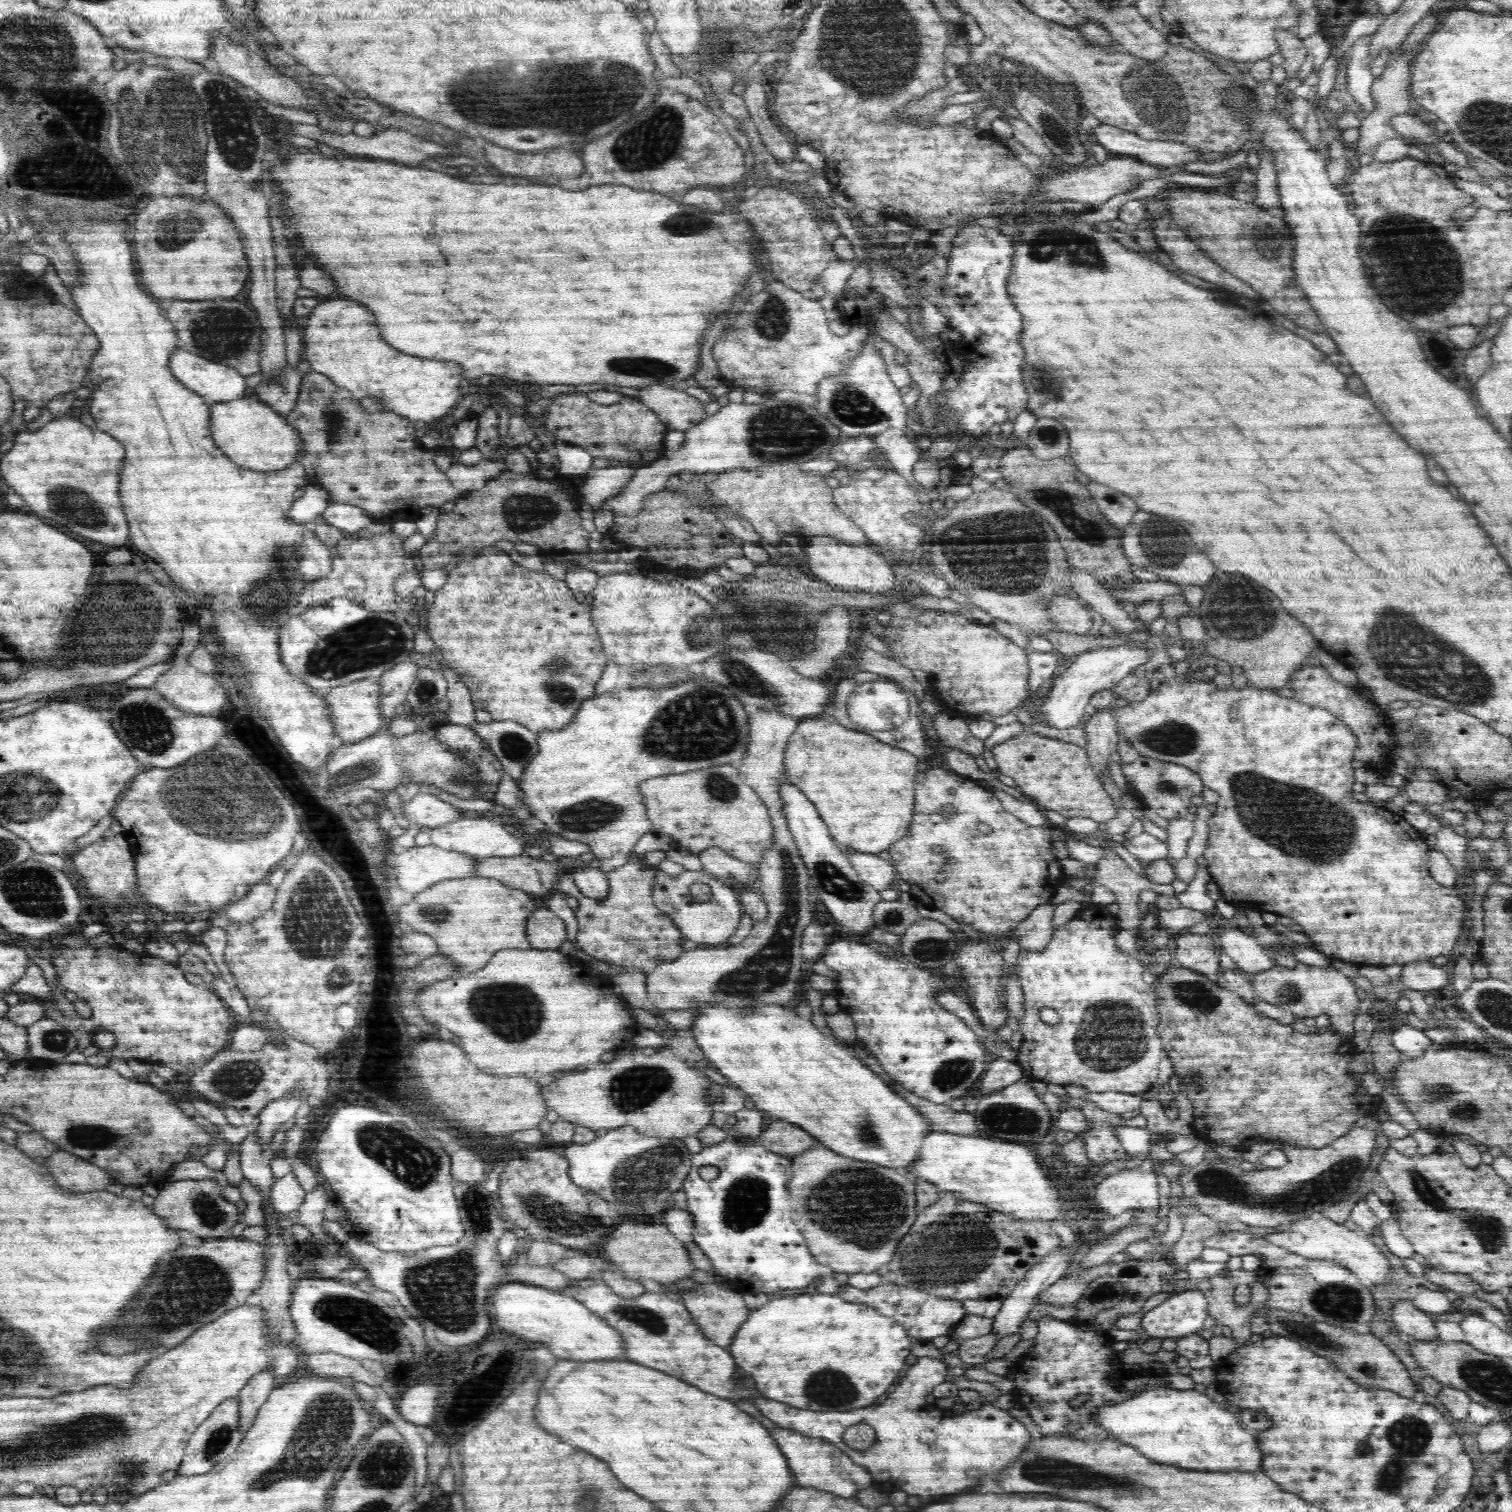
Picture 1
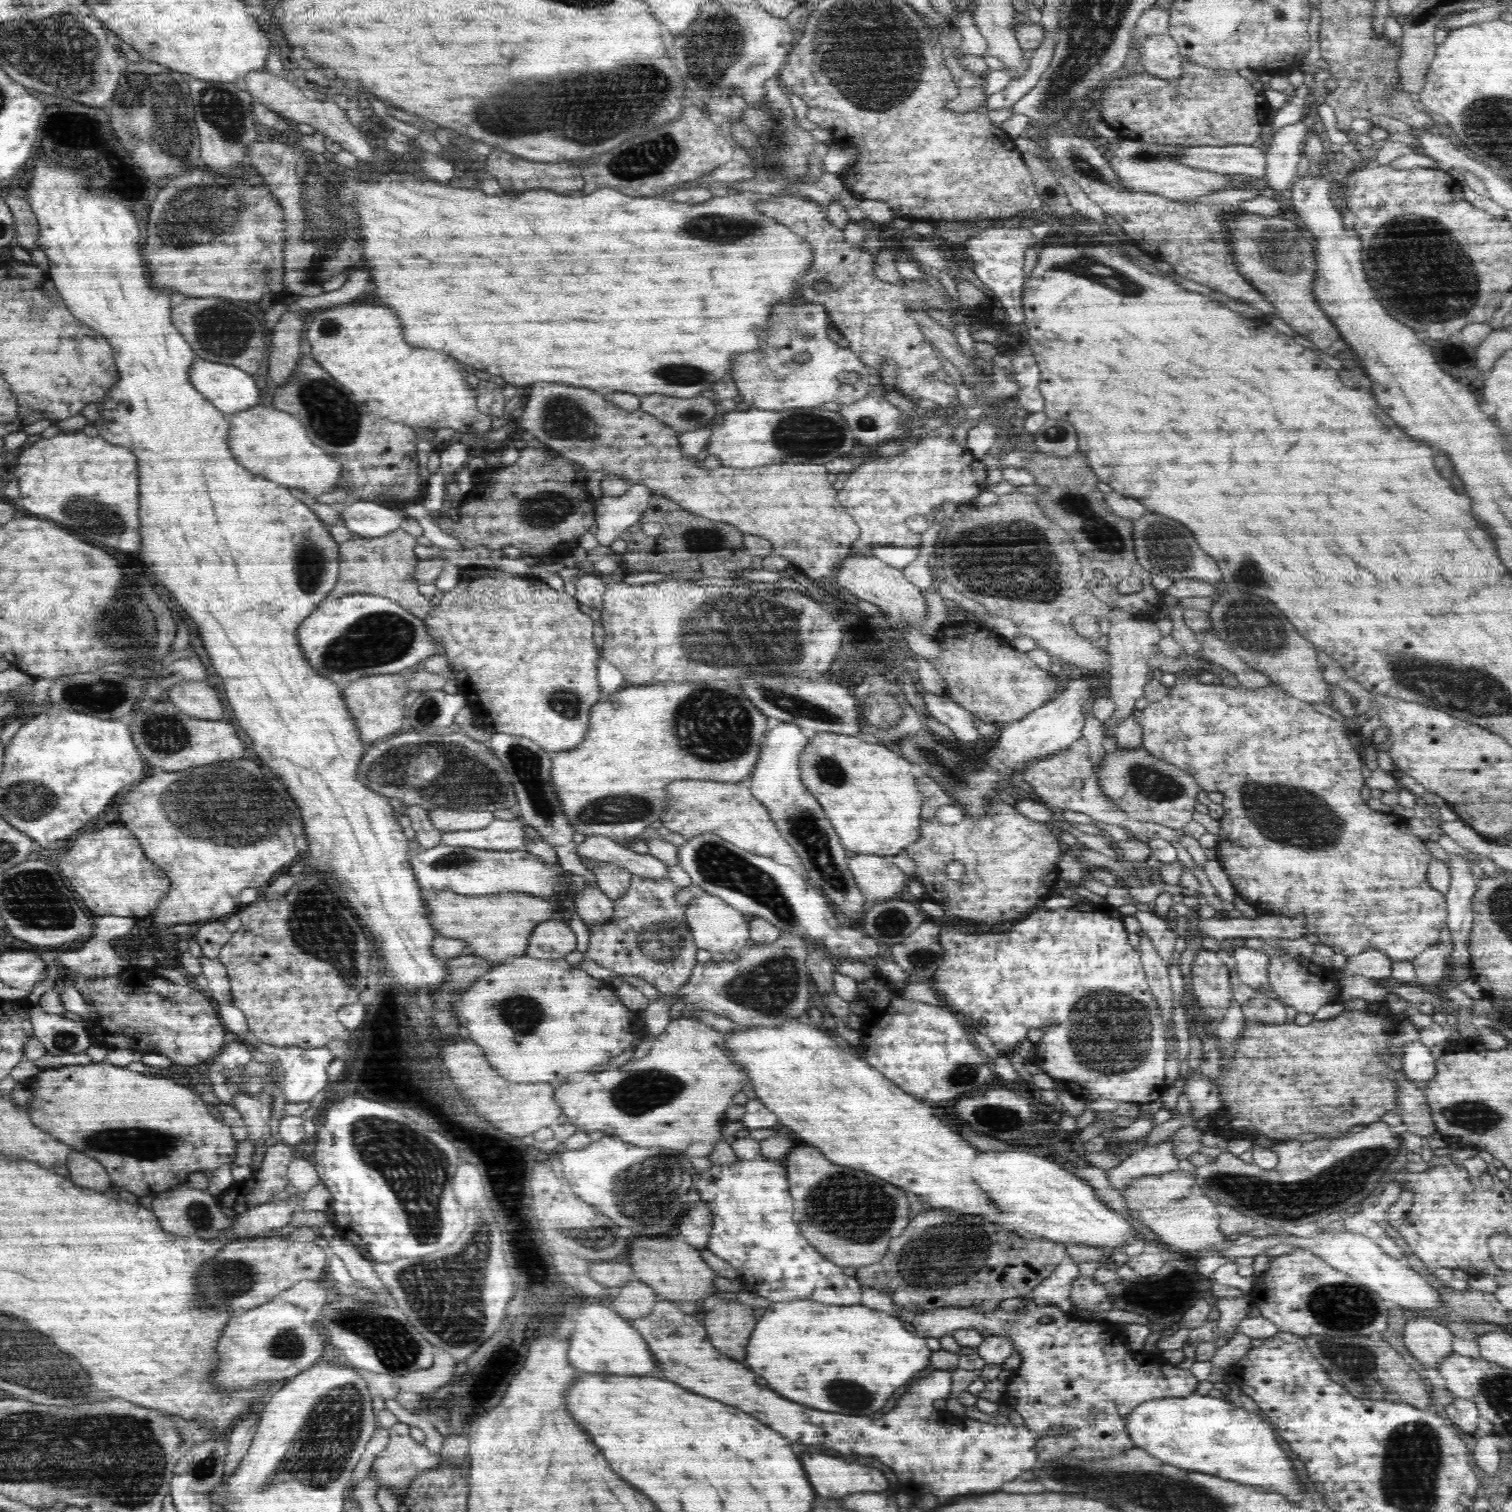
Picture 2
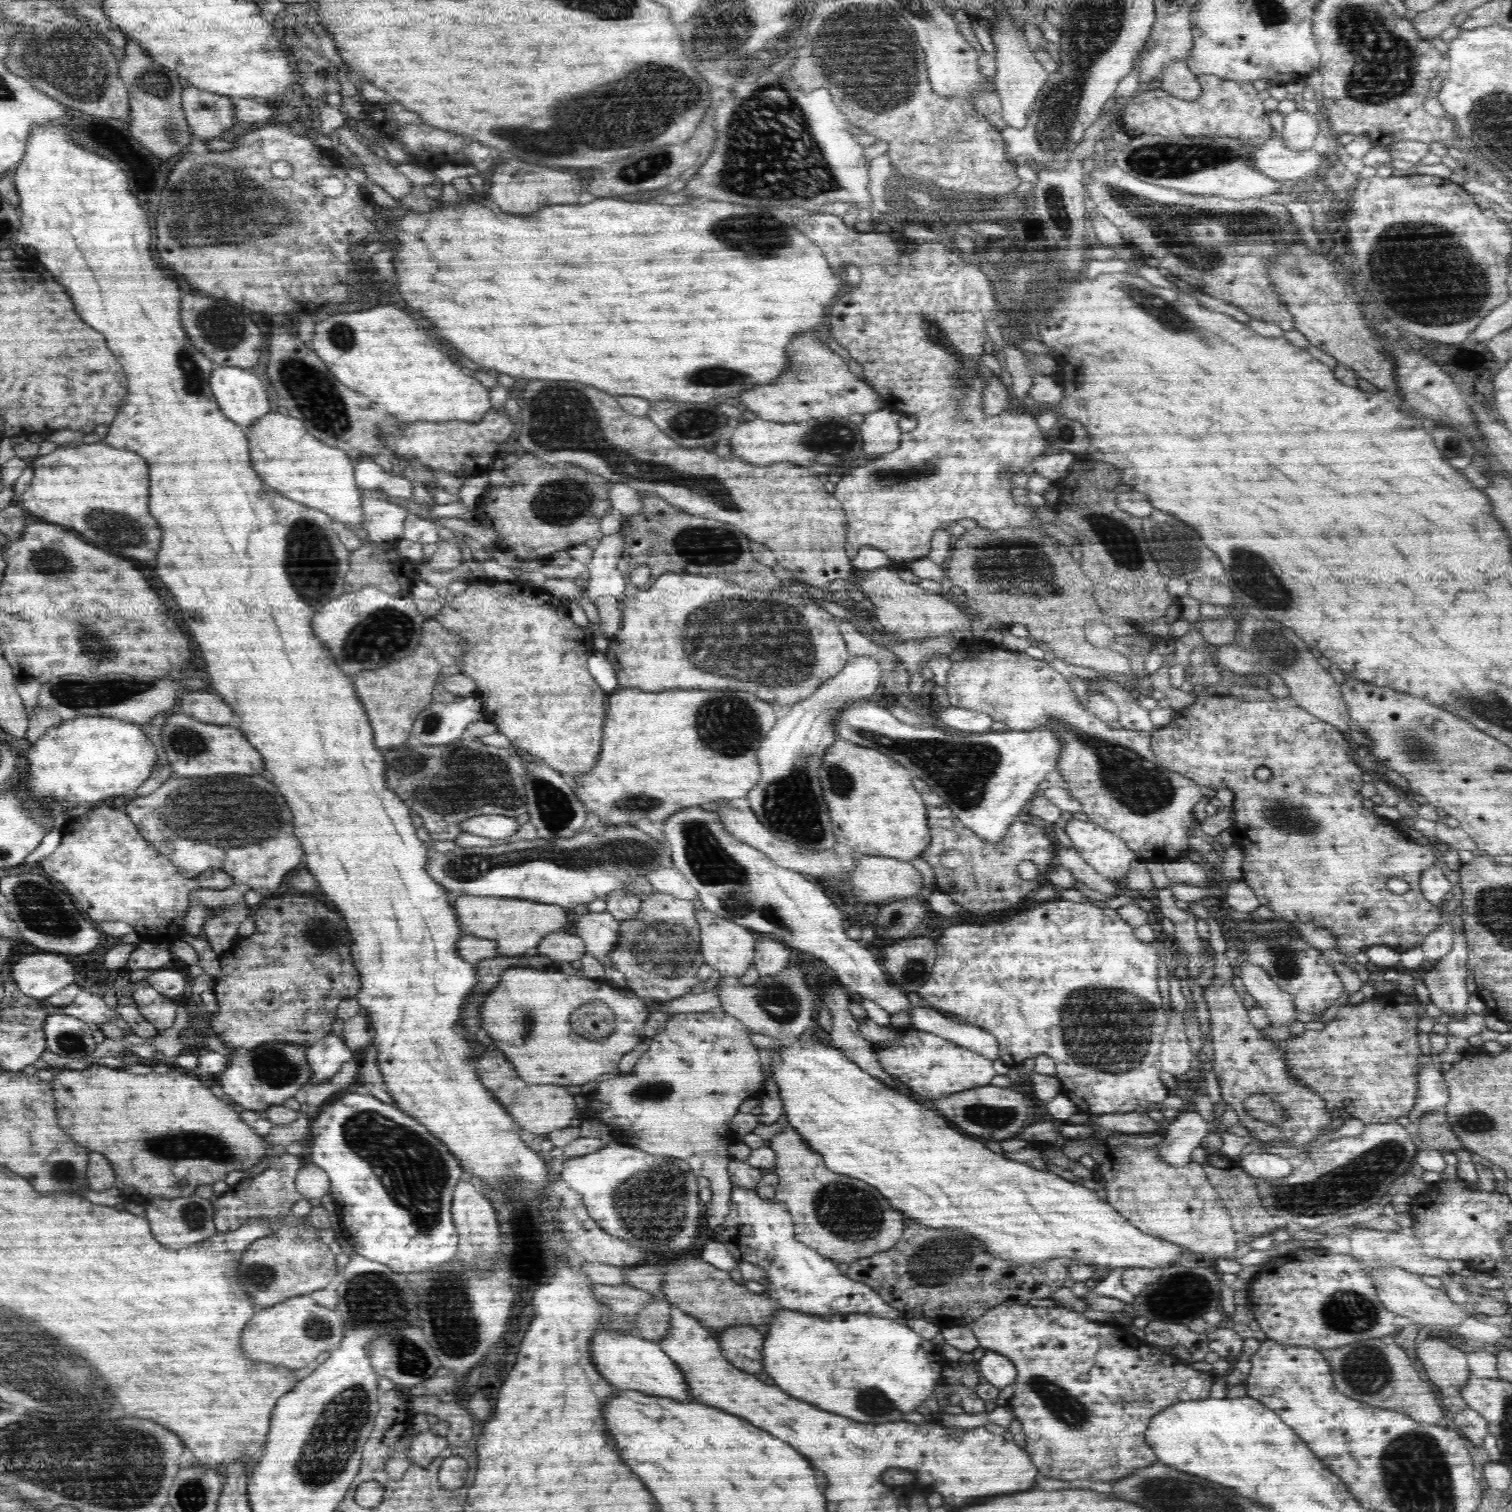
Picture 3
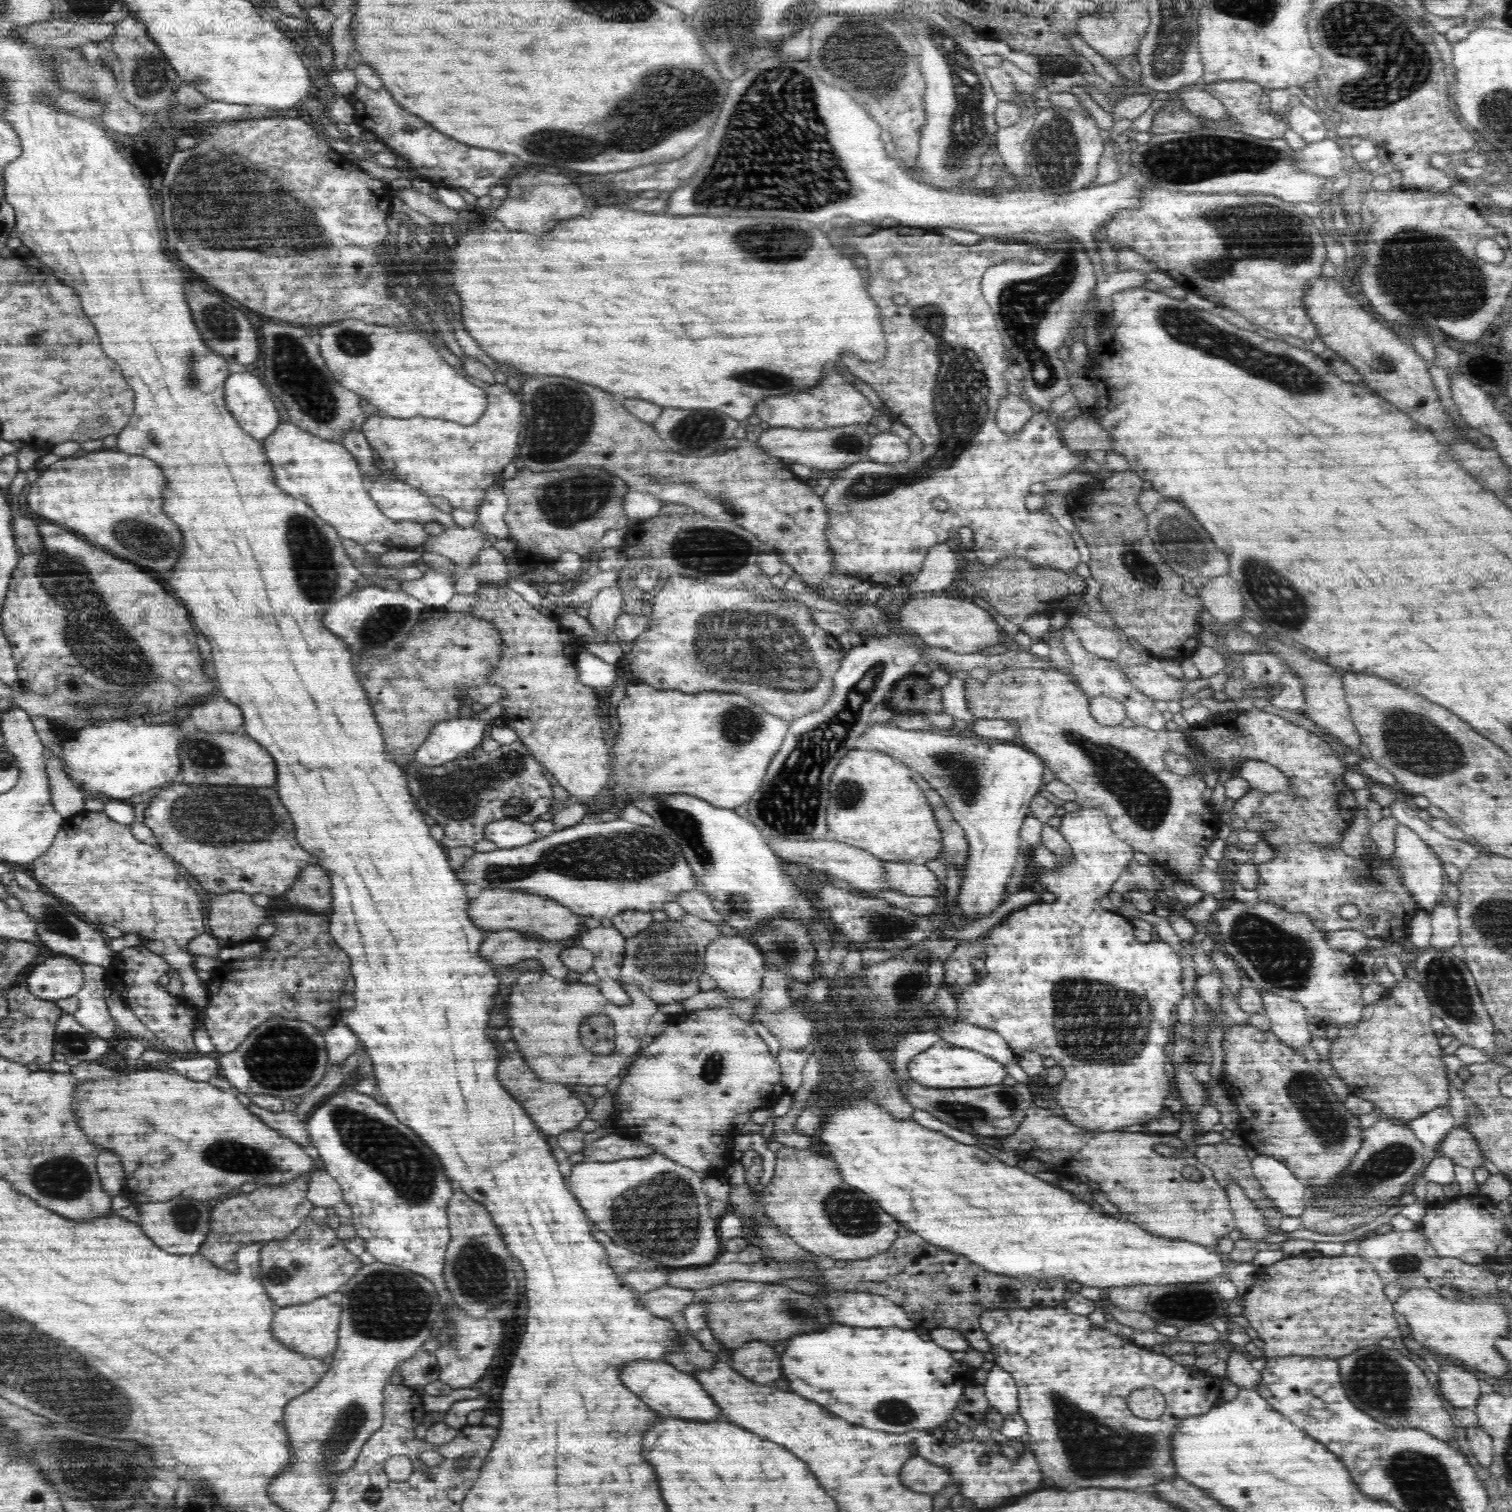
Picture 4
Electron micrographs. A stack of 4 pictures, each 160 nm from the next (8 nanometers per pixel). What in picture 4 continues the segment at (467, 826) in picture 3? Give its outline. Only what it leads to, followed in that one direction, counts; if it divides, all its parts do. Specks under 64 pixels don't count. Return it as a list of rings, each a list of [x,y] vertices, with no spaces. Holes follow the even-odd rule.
[[[516,819],[494,820],[484,828],[485,839],[494,842],[498,849],[526,846],[541,838],[532,825]]]

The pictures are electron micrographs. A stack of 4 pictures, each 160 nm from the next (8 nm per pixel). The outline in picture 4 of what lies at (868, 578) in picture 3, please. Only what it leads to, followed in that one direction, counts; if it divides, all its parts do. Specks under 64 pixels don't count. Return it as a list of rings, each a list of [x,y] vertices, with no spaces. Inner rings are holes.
[[[916,593],[916,596],[902,608],[900,612],[902,620],[898,622],[898,626],[906,632],[912,632],[920,642],[935,646],[936,648],[945,648],[950,652],[958,652],[962,654],[980,654],[982,650],[988,646],[996,646],[1003,642],[1003,629],[996,620],[992,617],[990,612],[984,608],[976,605],[971,599],[961,598],[956,600],[955,597],[948,596],[926,596],[926,593]]]

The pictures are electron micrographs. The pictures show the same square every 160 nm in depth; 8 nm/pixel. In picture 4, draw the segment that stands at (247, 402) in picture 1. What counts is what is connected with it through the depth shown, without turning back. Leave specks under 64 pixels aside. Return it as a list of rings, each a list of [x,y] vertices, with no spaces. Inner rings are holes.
[[[282,420],[276,430],[262,441],[269,464],[274,468],[278,488],[294,498],[302,498],[314,512],[336,528],[340,538],[350,538],[358,544],[381,542],[389,548],[413,548],[423,546],[430,534],[424,531],[424,523],[418,521],[390,521],[380,512],[376,502],[365,488],[363,471],[354,455],[339,441],[329,441],[302,430],[295,423]]]

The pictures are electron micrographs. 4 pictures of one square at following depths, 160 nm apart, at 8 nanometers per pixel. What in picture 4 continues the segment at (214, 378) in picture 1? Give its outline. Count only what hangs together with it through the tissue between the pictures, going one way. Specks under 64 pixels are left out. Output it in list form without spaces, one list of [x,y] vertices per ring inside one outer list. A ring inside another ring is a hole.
[[[234,368],[232,373],[228,374],[228,378],[224,382],[224,401],[226,401],[226,407],[240,425],[240,428],[243,428],[259,441],[268,438],[283,420],[282,414],[278,414],[270,394],[268,394],[268,388],[264,388],[264,384],[254,374],[250,374],[246,370]]]

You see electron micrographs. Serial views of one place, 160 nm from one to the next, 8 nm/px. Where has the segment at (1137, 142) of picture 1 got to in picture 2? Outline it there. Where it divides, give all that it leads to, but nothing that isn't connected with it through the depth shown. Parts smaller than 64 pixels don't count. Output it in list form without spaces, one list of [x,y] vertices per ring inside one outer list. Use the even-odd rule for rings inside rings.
[[[1228,145],[1228,146],[1184,146],[1182,154],[1176,156],[1178,161],[1192,168],[1200,168],[1210,172],[1217,172],[1233,176],[1247,175],[1252,178],[1262,178],[1266,176],[1266,151],[1263,152],[1253,145]]]

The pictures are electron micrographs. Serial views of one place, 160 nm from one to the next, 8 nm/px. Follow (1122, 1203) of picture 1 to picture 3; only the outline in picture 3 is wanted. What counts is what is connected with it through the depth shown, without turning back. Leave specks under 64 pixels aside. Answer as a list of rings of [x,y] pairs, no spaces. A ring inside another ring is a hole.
[[[1187,1108],[1170,1120],[1164,1140],[1157,1145],[1158,1155],[1171,1165],[1183,1165],[1190,1161],[1190,1154],[1202,1139],[1210,1133],[1209,1123],[1194,1109]]]

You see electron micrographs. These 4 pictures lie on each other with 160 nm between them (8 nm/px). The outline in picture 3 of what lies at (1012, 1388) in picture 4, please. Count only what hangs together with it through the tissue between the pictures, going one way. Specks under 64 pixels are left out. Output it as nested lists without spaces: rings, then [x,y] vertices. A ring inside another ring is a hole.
[[[986,1351],[986,1354],[978,1362],[978,1371],[982,1372],[982,1376],[998,1389],[1013,1384],[1017,1376],[1015,1364],[1003,1354]]]

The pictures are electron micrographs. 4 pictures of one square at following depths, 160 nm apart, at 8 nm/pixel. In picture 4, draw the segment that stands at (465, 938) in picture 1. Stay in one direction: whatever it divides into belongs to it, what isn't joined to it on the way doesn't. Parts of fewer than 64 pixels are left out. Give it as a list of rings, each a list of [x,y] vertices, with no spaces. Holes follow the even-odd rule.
[[[501,888],[482,889],[477,898],[469,900],[468,916],[486,932],[516,930],[528,938],[536,937],[536,940],[554,942],[567,942],[567,939],[579,932],[579,924],[582,923],[579,915],[550,897]]]

